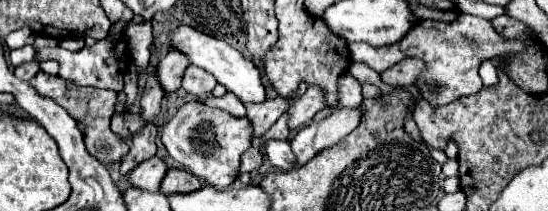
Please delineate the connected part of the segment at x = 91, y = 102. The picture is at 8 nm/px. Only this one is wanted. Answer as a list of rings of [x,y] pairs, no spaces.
[[[37,73],[37,77],[33,77],[29,83],[43,97],[49,97],[49,99],[57,101],[61,107],[65,107],[69,111],[69,115],[73,119],[77,119],[77,121],[81,121],[85,125],[85,147],[103,165],[111,165],[111,163],[119,161],[123,155],[127,155],[129,141],[121,141],[109,129],[109,123],[111,123],[111,117],[113,117],[113,109],[115,109],[115,101],[117,101],[117,93],[115,91],[95,89],[95,87],[75,87],[73,83],[65,83],[65,79],[57,79],[55,75],[45,75],[45,73]]]

